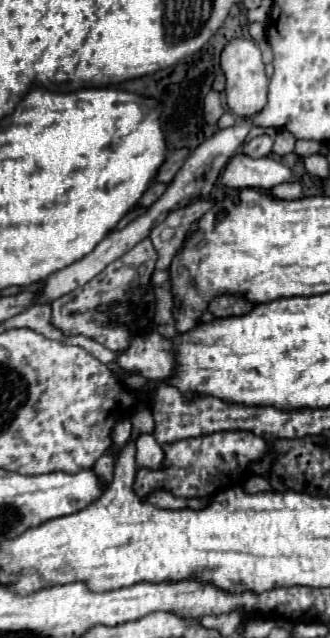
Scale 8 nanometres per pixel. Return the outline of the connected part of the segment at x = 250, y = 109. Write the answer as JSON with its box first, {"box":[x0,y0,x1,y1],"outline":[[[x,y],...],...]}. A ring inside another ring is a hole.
{"box":[221,39,267,119],"outline":[[[233,39],[221,53],[221,67],[227,77],[227,107],[241,119],[253,119],[267,103],[267,75],[261,61],[261,51],[251,39]]]}

